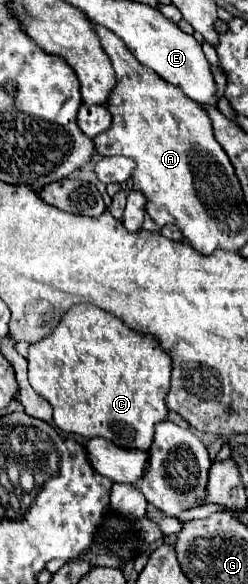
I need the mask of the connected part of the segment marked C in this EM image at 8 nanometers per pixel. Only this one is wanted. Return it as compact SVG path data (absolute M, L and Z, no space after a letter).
M76 304L72 306L60 320L60 324L42 340L38 340L36 344L32 344L28 348L28 378L30 378L30 384L32 388L50 402L52 410L54 410L54 424L62 430L62 432L68 432L68 434L80 434L80 436L100 436L100 438L106 438L114 444L120 444L124 448L140 448L140 450L148 450L150 444L152 444L152 438L154 438L154 426L162 420L166 420L166 414L168 414L168 408L166 408L166 394L170 390L170 374L172 372L172 356L170 352L166 352L160 342L156 340L156 336L152 334L144 334L144 332L136 332L128 326L124 326L124 322L108 312L104 312L102 308L96 308L96 306L90 306L90 304Z

